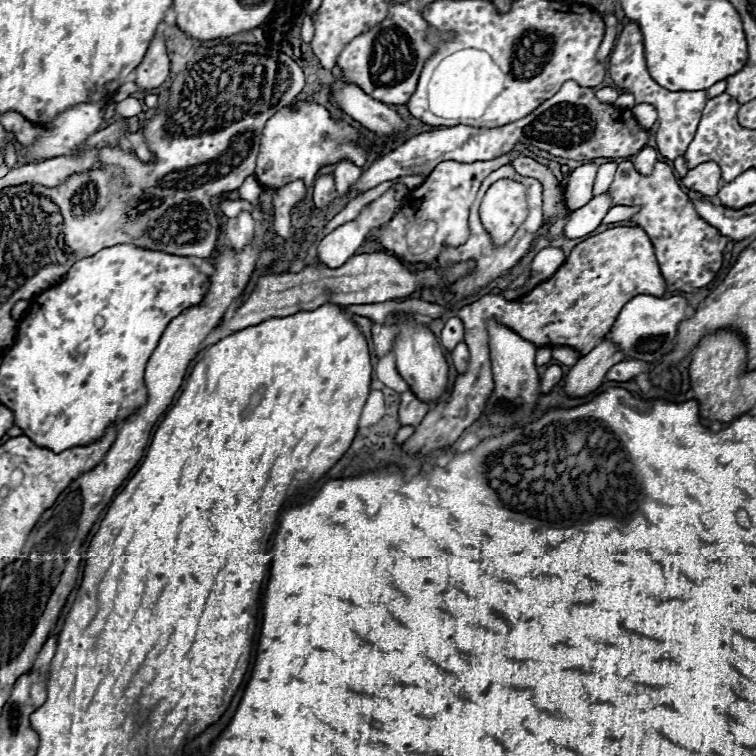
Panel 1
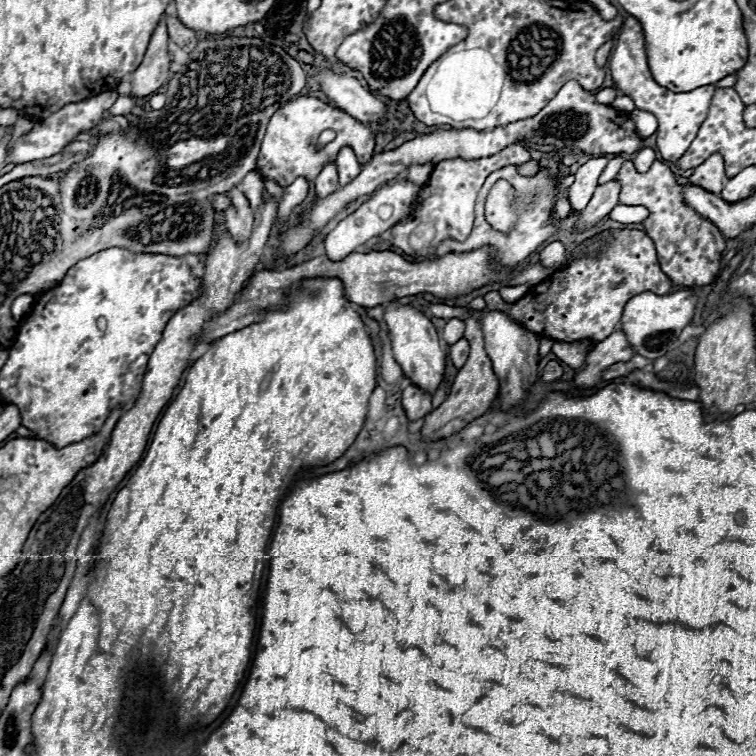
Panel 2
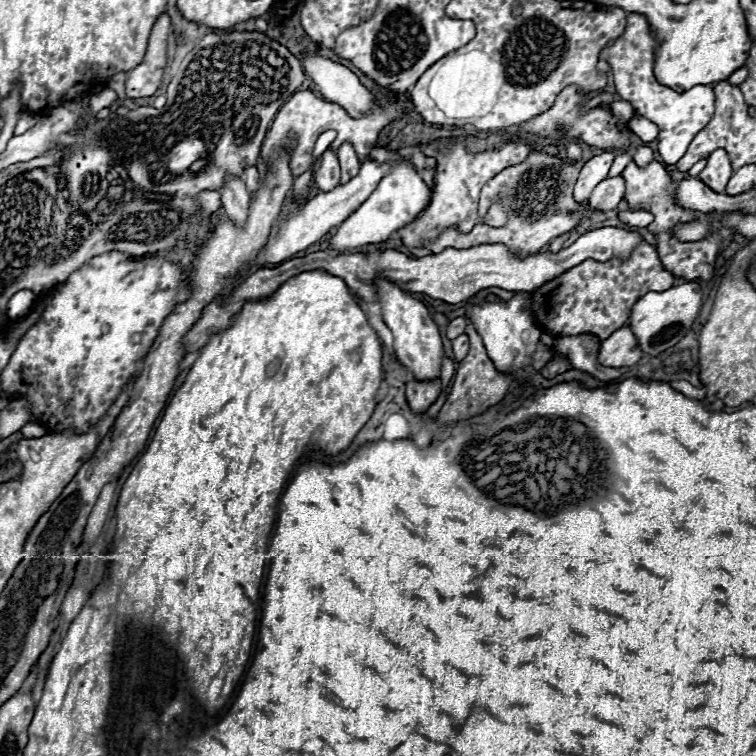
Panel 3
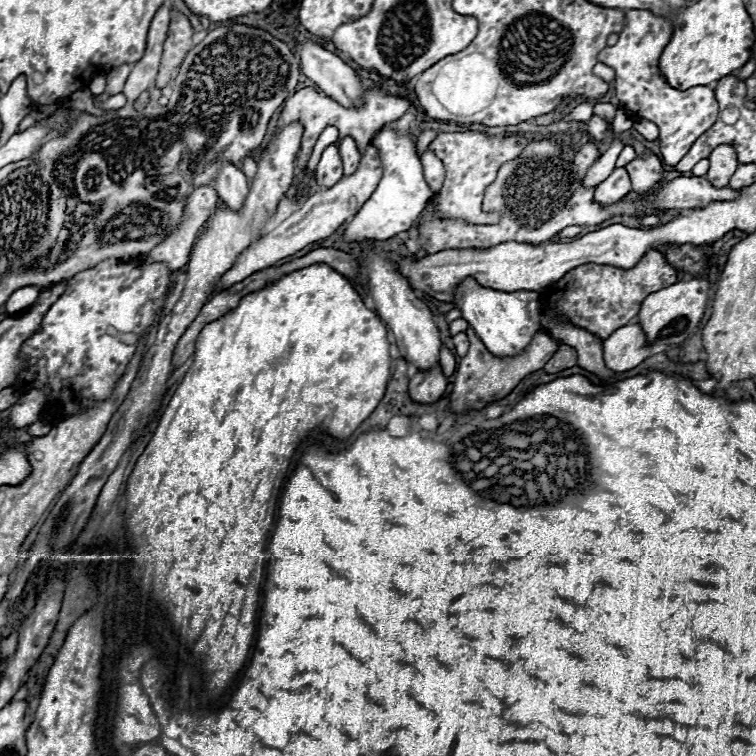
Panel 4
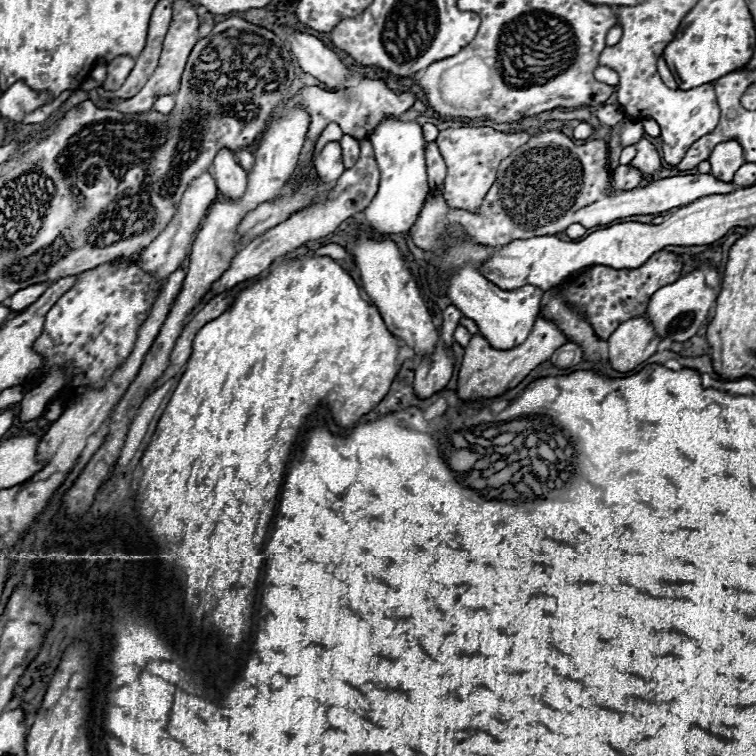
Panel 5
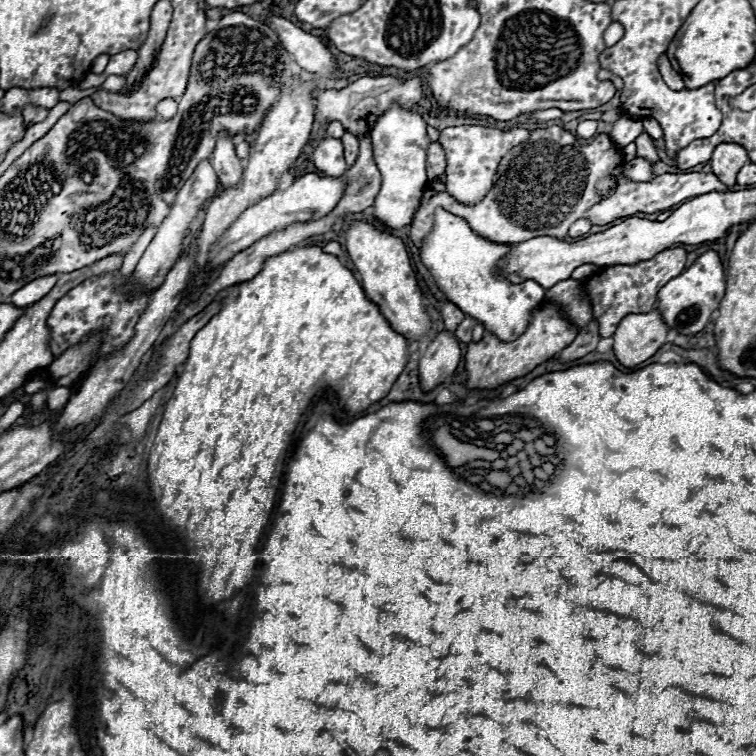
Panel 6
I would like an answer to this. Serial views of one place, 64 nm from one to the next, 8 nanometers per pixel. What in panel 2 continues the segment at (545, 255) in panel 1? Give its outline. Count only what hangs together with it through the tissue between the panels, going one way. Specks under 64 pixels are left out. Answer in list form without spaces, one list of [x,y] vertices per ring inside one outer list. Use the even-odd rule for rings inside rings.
[[[550,242],[542,248],[540,260],[542,260],[542,264],[546,264],[550,268],[550,266],[558,266],[556,262],[562,262],[564,254],[566,254],[566,250],[564,250],[562,242]]]

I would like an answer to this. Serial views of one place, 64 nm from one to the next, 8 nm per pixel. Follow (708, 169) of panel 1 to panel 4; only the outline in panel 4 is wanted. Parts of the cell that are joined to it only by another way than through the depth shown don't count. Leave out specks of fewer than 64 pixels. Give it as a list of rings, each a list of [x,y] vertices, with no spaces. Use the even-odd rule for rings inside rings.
[[[720,144],[720,146],[716,146],[712,150],[712,154],[708,156],[708,160],[710,160],[710,170],[708,170],[706,178],[714,186],[726,186],[730,182],[730,176],[740,166],[736,148],[732,144]]]

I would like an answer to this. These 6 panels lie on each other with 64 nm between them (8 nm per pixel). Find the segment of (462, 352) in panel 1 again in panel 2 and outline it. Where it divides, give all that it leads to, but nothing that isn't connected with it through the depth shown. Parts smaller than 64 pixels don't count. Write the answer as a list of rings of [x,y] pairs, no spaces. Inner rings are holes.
[[[460,338],[458,342],[454,342],[450,346],[450,358],[456,368],[462,368],[462,364],[466,362],[466,356],[468,356],[468,340]]]

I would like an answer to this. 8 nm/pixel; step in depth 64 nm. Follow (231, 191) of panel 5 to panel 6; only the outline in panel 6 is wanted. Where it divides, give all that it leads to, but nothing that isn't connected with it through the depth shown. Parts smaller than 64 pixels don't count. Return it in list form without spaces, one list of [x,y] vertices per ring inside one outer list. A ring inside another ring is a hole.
[[[228,132],[218,134],[216,148],[210,156],[210,164],[216,170],[220,184],[238,184],[242,176],[242,160],[234,152],[234,138]]]

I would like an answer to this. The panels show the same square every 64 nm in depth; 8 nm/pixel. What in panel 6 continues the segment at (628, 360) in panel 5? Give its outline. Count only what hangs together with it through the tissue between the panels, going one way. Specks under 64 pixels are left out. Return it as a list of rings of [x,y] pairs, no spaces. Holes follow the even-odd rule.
[[[658,308],[626,316],[614,334],[614,352],[618,362],[626,368],[644,362],[666,342],[666,334],[668,324],[662,320]]]

